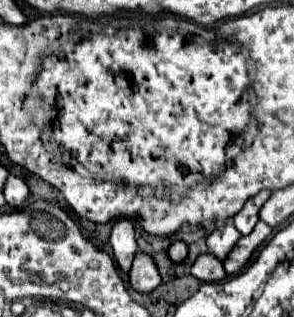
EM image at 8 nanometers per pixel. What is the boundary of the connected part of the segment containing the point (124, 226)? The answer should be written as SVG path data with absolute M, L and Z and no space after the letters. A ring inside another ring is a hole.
M118 220L114 224L112 234L110 234L110 244L112 244L118 266L124 272L130 272L134 254L138 252L138 244L136 244L136 238L134 238L134 226L132 226L130 220Z

